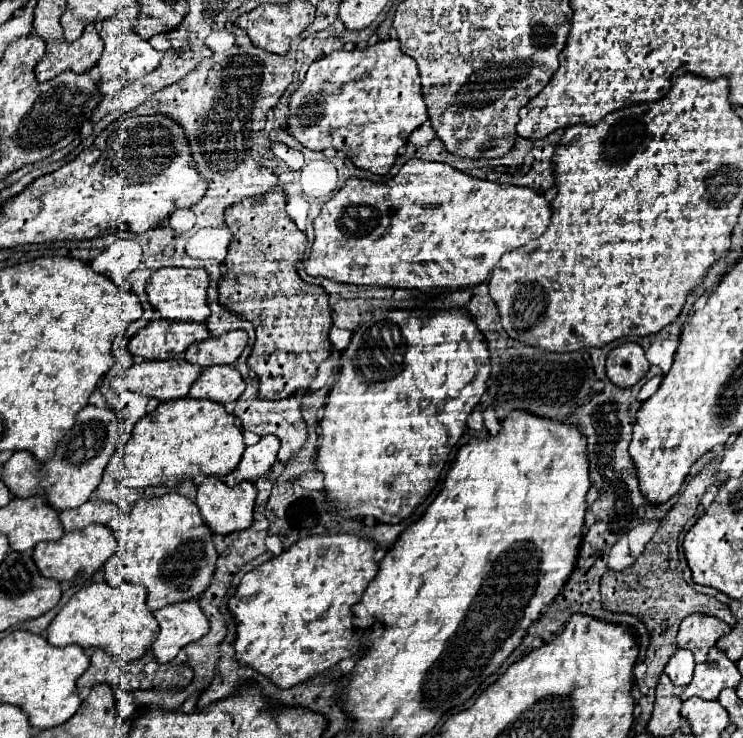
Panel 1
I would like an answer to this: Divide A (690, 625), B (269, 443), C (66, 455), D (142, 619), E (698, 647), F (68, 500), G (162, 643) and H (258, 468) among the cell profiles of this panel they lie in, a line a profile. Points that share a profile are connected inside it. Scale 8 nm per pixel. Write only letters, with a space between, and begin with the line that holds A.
A E
B H
C F
D
G

